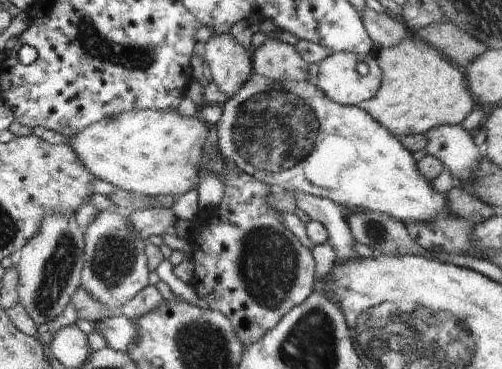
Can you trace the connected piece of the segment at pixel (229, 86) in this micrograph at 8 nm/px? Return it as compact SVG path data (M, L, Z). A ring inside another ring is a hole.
M214 33L206 42L204 64L212 82L231 98L252 77L250 52L231 33Z

